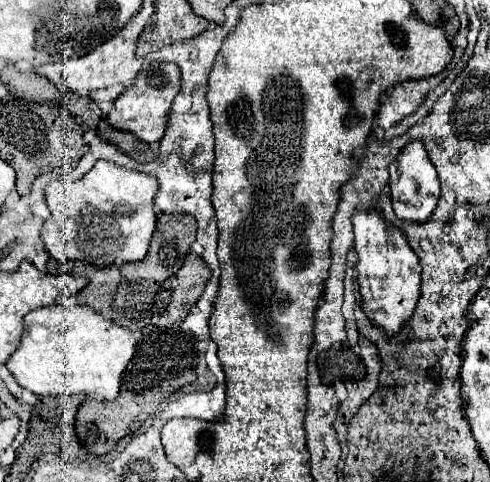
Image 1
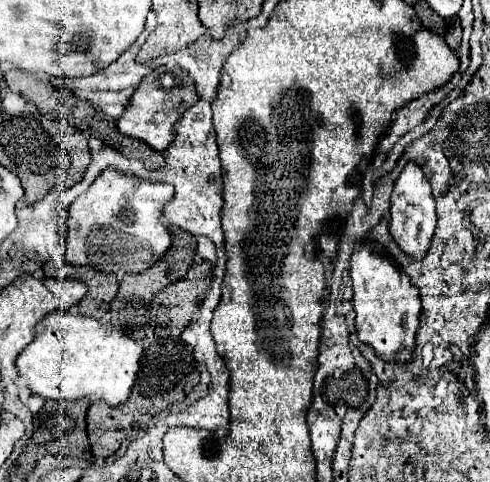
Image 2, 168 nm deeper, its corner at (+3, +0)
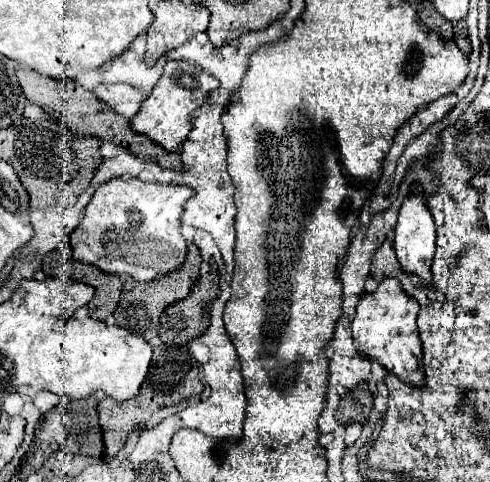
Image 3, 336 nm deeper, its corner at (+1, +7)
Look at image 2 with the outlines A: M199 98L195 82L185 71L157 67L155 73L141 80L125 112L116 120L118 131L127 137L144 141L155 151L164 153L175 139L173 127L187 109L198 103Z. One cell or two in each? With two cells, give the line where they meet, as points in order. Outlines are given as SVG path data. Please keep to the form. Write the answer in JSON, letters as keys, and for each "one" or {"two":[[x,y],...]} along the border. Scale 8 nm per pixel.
{"A":"one"}

